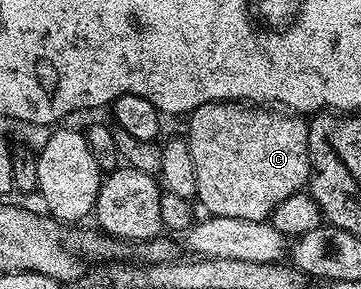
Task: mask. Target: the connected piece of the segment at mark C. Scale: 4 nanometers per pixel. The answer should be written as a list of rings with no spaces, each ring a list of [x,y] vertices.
[[[241,102],[204,104],[188,113],[187,139],[191,162],[195,164],[196,199],[210,216],[269,220],[283,198],[302,191],[309,183],[309,126],[301,114],[286,114],[265,106],[246,106]]]

